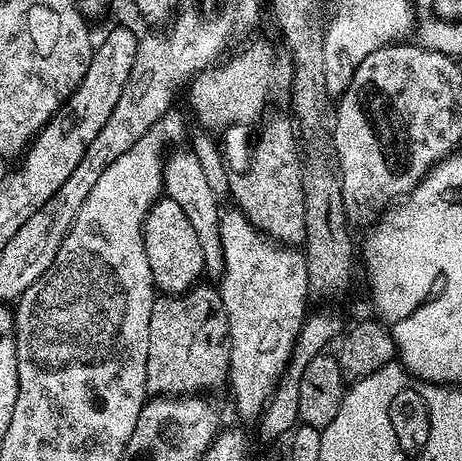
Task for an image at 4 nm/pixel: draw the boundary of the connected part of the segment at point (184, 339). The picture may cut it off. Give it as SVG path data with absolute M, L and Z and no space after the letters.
M205 283L193 285L182 293L155 296L148 323L148 371L146 372L146 392L150 395L202 395L205 389L214 389L217 385L225 386L230 375L230 315L222 302L221 292Z

